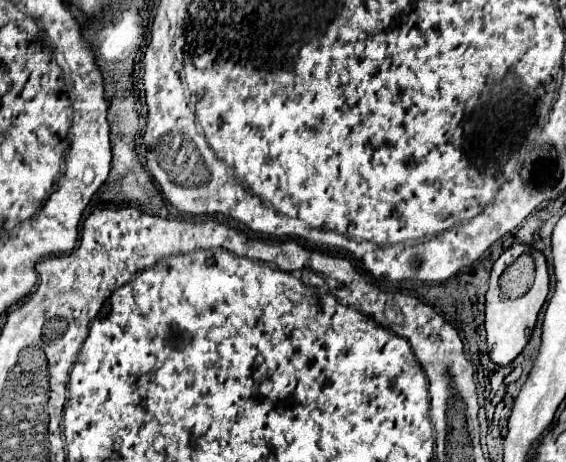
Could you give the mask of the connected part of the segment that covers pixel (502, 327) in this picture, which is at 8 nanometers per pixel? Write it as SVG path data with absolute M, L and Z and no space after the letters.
M512 247L510 249L514 259L518 259L522 253L530 251L530 257L534 259L534 265L536 265L536 279L534 279L534 285L532 289L524 295L524 297L518 297L518 299L506 299L502 301L502 305L488 305L488 295L486 295L486 319L484 319L484 327L486 327L486 337L488 337L488 355L490 359L498 365L498 367L506 367L510 365L518 355L520 351L526 347L528 339L530 339L530 333L536 325L536 319L538 319L538 313L546 301L546 295L548 295L548 267L546 267L546 259L540 251L534 251L534 249L526 249L526 247Z

